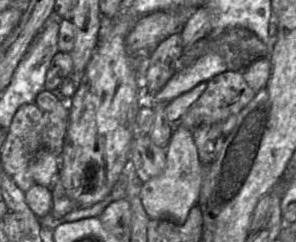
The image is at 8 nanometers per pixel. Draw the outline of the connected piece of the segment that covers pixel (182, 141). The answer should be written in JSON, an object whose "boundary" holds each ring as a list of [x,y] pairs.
{"boundary":[[[175,125],[166,147],[166,165],[162,173],[145,182],[141,190],[143,207],[151,219],[168,219],[185,223],[190,210],[197,205],[204,179],[204,164],[199,158],[192,131]]]}

